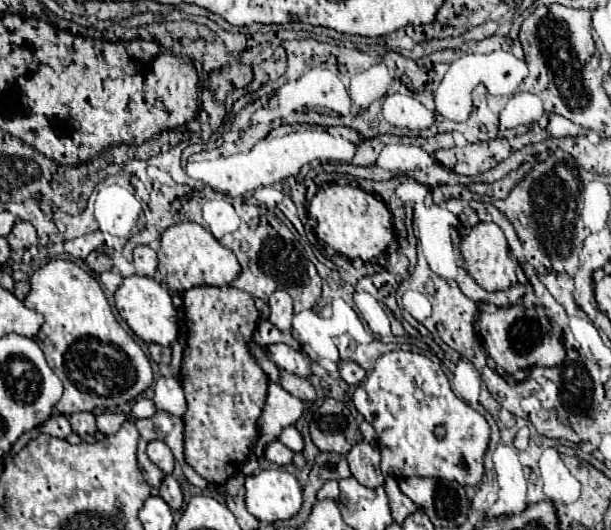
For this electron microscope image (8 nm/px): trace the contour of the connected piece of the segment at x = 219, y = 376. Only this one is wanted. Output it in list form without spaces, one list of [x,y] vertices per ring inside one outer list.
[[[192,287],[180,293],[186,309],[186,347],[184,361],[180,369],[182,387],[188,401],[188,411],[184,419],[184,453],[186,461],[196,469],[212,485],[226,483],[228,477],[242,471],[242,463],[254,453],[256,433],[258,433],[258,417],[264,409],[268,389],[268,377],[258,367],[254,357],[248,351],[248,341],[258,325],[258,309],[254,307],[254,299],[232,287]]]

